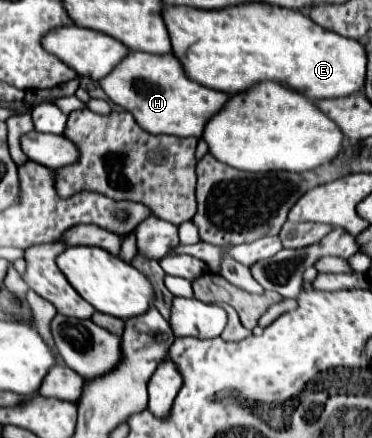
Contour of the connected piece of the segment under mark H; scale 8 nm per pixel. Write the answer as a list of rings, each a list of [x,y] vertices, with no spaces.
[[[129,53],[113,73],[103,77],[103,91],[113,103],[127,109],[135,121],[153,135],[175,135],[175,137],[203,137],[203,129],[211,115],[223,109],[229,95],[203,87],[187,77],[183,65],[175,55],[151,55],[151,53]]]

